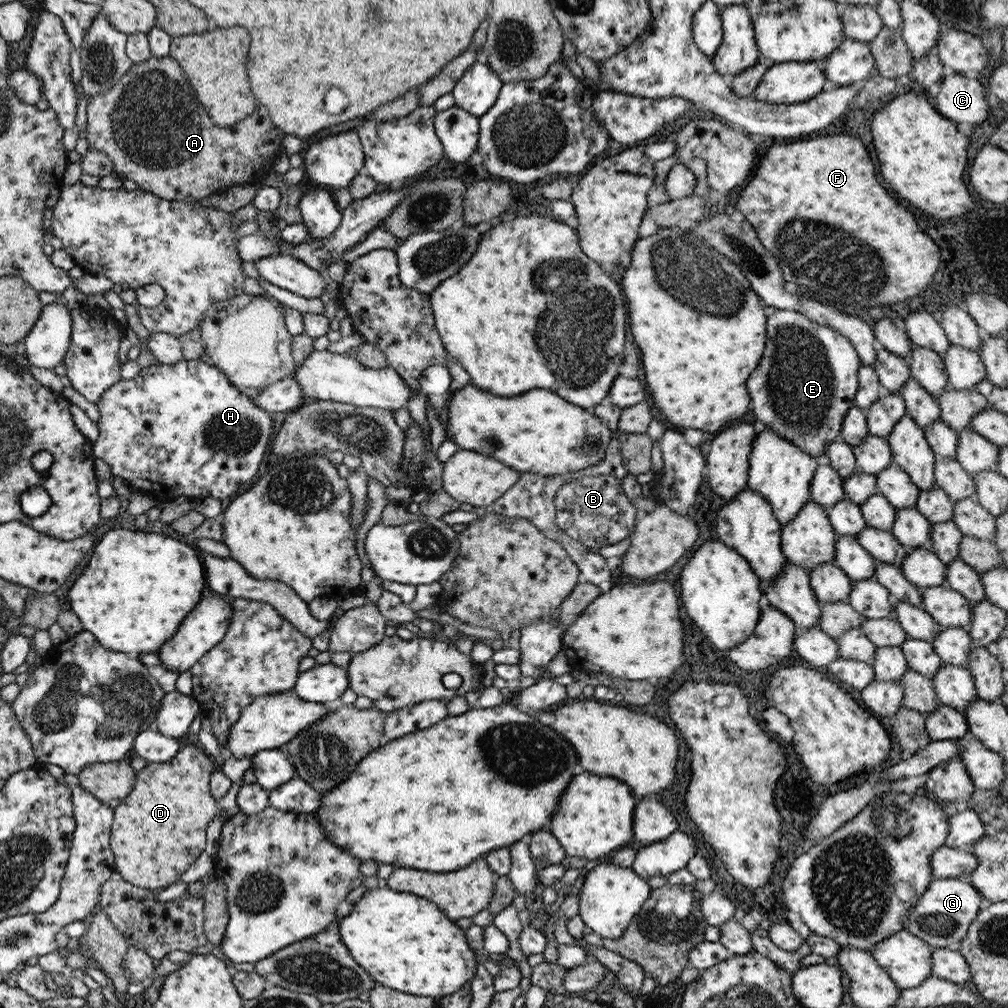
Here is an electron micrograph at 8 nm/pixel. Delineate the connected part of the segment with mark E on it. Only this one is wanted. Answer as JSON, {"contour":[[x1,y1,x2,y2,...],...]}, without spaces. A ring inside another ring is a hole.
{"contour":[[775,309,765,322,765,345,759,360,759,370,751,372,747,380,747,390,751,398,751,412,757,423,773,430,777,436,789,440,793,446,801,448,809,456,823,461,825,446,838,439,844,414,854,404,853,396,857,390,857,374,860,366,855,350,849,340,839,332,815,324,809,318,793,310]]}

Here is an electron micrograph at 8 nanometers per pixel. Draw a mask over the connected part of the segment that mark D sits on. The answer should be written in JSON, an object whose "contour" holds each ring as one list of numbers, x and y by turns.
{"contour":[[181,745,171,760,146,763,136,772,131,792,112,809,109,848,117,877,148,891,159,891,178,881,189,864,203,852,205,828,217,814,217,799,211,796,209,788,209,778,215,769,213,760,205,752,191,745]]}

